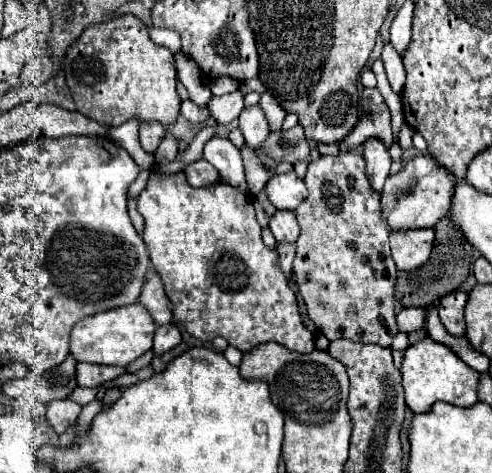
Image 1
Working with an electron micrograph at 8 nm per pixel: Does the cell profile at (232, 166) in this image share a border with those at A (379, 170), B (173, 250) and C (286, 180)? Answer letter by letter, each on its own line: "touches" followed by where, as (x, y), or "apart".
A: apart
B: touches (235, 187)
C: apart

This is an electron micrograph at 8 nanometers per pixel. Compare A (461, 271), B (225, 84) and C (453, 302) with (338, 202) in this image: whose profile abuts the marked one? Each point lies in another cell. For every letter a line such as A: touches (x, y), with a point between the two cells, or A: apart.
A: touches (395, 285)
B: apart
C: apart

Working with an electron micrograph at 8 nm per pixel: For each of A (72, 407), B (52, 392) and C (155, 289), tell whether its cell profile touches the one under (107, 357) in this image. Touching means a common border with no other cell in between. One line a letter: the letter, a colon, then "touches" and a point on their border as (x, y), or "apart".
A: apart
B: touches (74, 358)
C: touches (149, 313)

